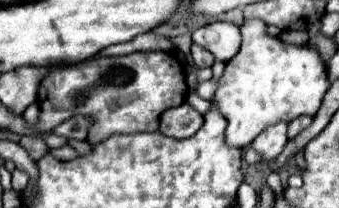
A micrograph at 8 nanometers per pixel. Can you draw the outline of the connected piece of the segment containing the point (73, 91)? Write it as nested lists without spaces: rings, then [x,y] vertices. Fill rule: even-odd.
[[[133,52],[127,56],[79,62],[75,66],[55,66],[39,84],[37,102],[41,108],[41,124],[37,124],[37,128],[53,130],[71,116],[83,114],[93,116],[93,128],[89,128],[87,138],[93,144],[111,134],[155,132],[159,128],[159,116],[183,104],[185,96],[185,72],[171,52]],[[59,106],[63,106],[63,110],[57,110]]]

